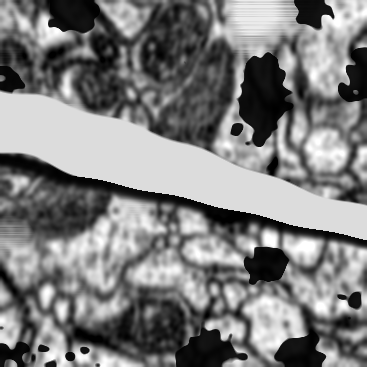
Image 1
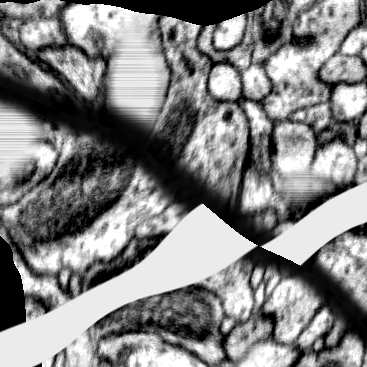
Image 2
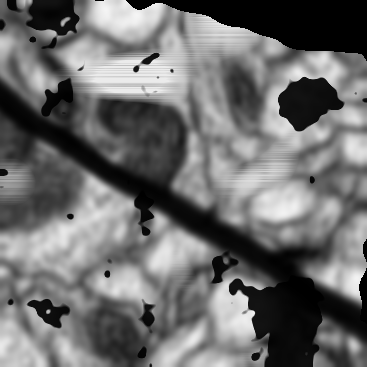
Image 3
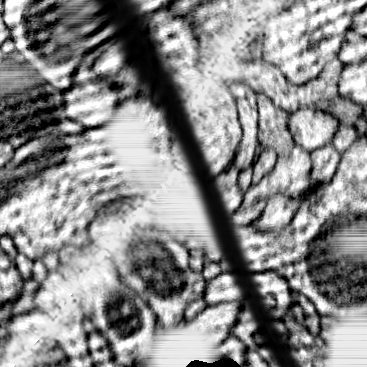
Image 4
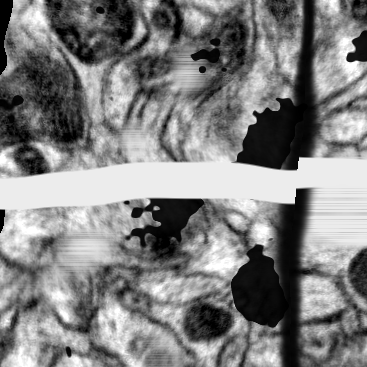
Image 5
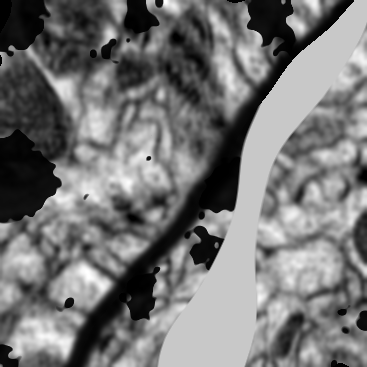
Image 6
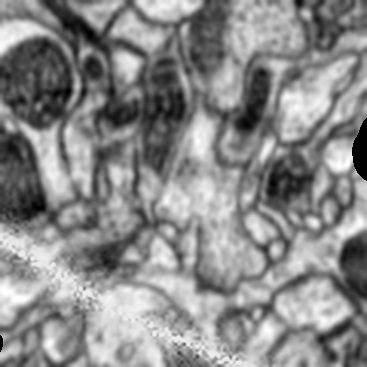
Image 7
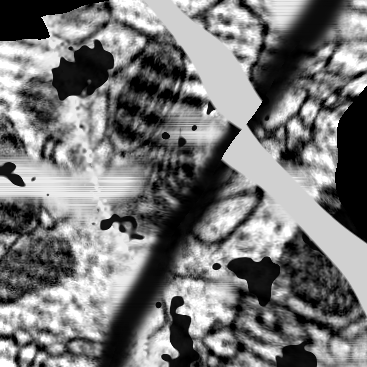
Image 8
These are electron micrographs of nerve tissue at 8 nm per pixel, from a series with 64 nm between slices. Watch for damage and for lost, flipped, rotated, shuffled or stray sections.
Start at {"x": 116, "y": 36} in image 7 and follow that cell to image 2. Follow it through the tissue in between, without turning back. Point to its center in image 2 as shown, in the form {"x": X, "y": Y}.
{"x": 81, "y": 74}

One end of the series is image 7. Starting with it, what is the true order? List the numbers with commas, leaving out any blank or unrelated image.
7, 5, 6, 4, 8, 3, 1, 2

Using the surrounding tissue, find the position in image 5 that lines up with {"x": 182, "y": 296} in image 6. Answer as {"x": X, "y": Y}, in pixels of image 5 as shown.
{"x": 262, "y": 329}

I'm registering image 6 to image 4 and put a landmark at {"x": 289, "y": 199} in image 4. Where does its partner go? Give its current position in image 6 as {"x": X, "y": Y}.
{"x": 336, "y": 181}

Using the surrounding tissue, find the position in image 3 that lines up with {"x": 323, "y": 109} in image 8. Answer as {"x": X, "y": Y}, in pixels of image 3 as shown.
{"x": 349, "y": 210}

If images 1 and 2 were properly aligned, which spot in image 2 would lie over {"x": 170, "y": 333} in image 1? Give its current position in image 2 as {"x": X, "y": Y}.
{"x": 199, "y": 326}

